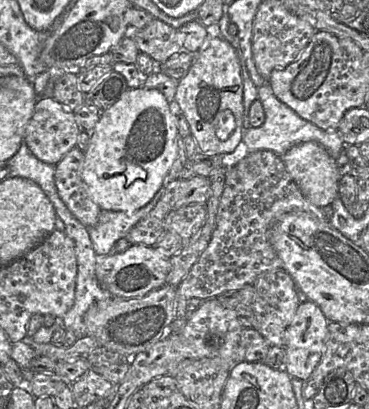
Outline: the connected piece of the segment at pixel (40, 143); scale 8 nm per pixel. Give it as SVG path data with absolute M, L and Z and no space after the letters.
M53 97L38 98L25 129L24 143L39 160L55 166L66 153L76 147L81 131L73 111Z

